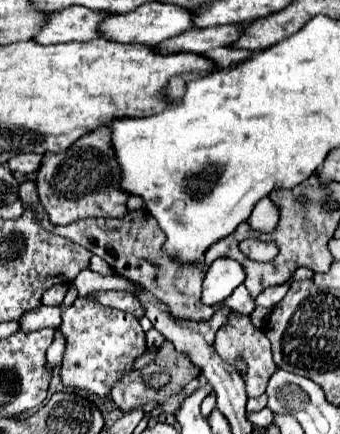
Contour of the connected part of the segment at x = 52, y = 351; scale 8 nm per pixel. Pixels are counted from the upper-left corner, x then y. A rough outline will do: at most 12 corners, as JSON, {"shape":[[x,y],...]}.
{"shape":[[56,329],[54,341],[47,349],[47,367],[60,366],[66,340]]}

